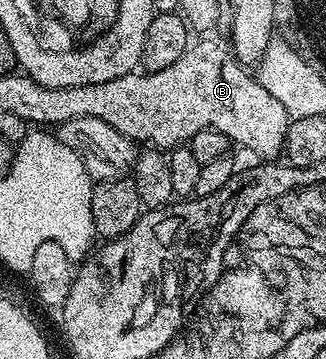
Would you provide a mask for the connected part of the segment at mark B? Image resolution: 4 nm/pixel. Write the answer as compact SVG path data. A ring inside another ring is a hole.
M202 40L199 42L191 43L190 47L186 49L185 54L180 58L176 58L176 62L172 62L172 66L168 66L165 70L156 70L155 72L143 71L142 76L139 74L131 74L128 76L121 76L120 78L112 78L112 82L100 82L99 84L89 84L88 86L76 86L75 88L44 88L42 89L42 105L36 109L36 121L39 125L57 126L68 122L72 118L100 118L100 122L108 122L108 126L112 126L112 130L120 130L120 134L124 134L127 138L135 142L141 142L146 146L153 146L163 150L173 150L179 146L185 145L187 142L194 139L197 132L202 132L206 128L214 128L220 134L224 134L227 141L239 144L242 148L247 148L250 152L255 152L258 158L274 158L274 156L283 151L286 146L286 135L292 123L292 117L286 112L284 106L280 104L261 85L258 78L249 76L247 69L239 64L237 59L232 55L231 49L226 48L222 44L217 44L214 40Z

